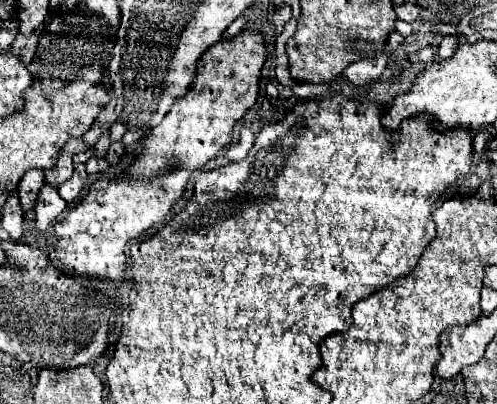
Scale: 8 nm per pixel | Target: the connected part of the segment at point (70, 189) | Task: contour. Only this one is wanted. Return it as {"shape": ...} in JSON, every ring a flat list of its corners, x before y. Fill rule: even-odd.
{"shape":[[84,163,76,165,72,179,68,179,66,183,62,183,62,185,58,187,60,197,64,197,68,203,72,203,74,199,78,199,78,195,82,193,82,189,84,189,84,185,86,185,86,179,88,179,88,173,86,173]]}

